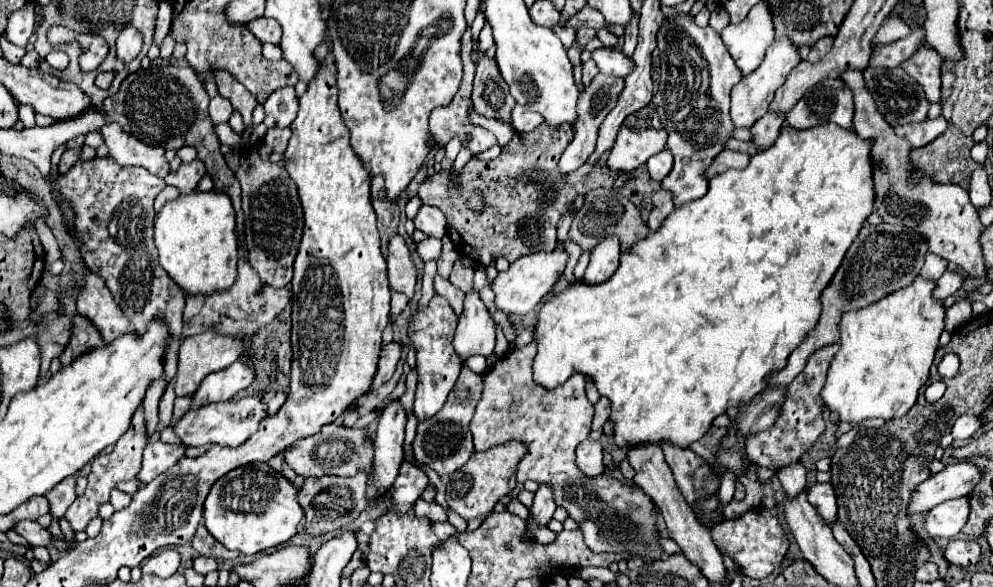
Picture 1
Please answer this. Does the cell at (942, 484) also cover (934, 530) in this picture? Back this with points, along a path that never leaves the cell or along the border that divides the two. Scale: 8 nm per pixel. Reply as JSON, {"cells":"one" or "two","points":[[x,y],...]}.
{"cells":"two","points":[[928,512],[930,510],[933,510],[936,506],[938,506],[938,504],[942,504],[942,502],[947,502],[956,498],[968,497]]}

